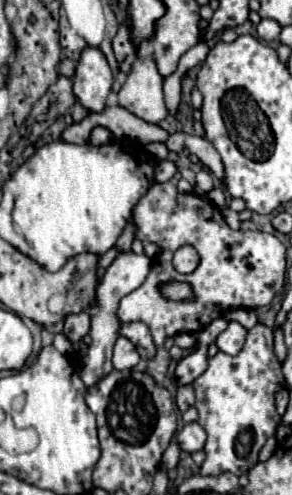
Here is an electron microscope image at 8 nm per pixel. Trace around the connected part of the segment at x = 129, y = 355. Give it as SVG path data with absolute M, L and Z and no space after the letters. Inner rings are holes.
M119 336L115 342L115 348L113 348L113 366L117 370L131 370L133 366L137 366L139 360L141 358L139 358L139 352L133 346L133 342L125 336Z

